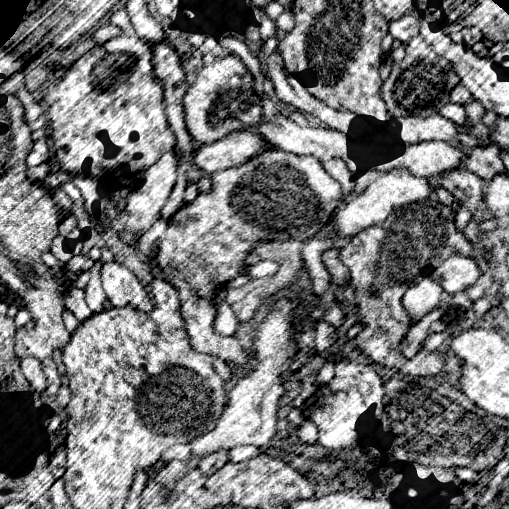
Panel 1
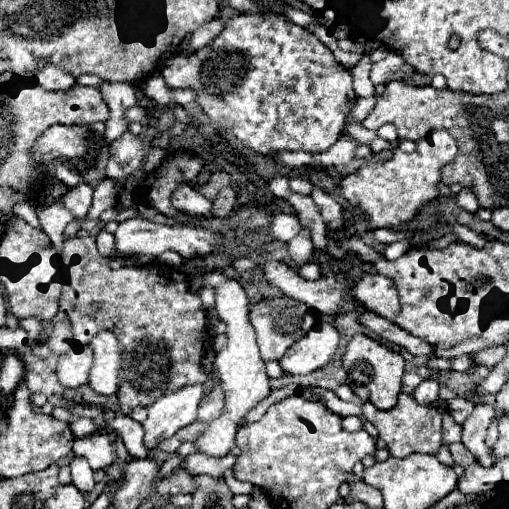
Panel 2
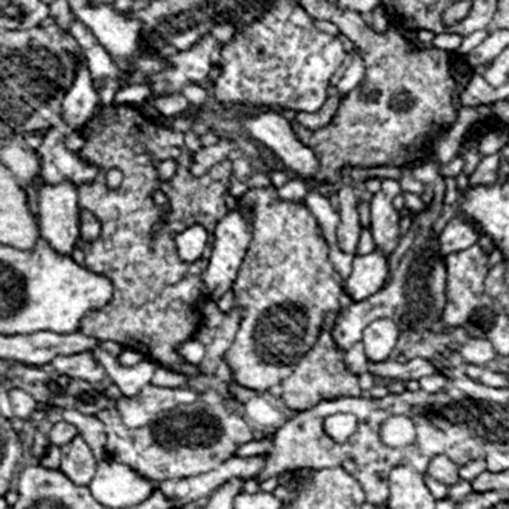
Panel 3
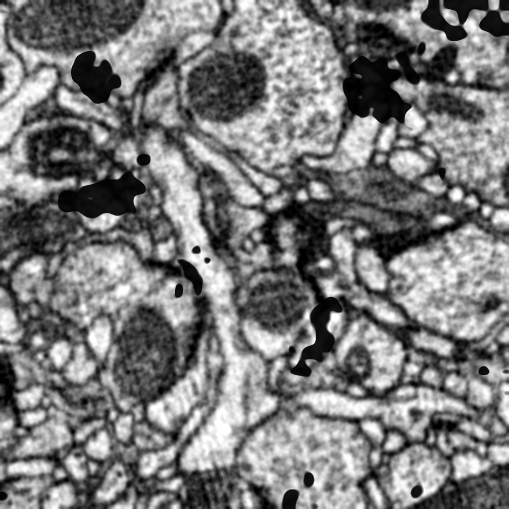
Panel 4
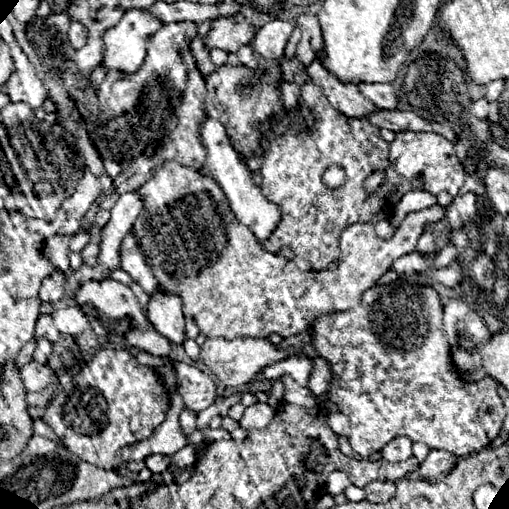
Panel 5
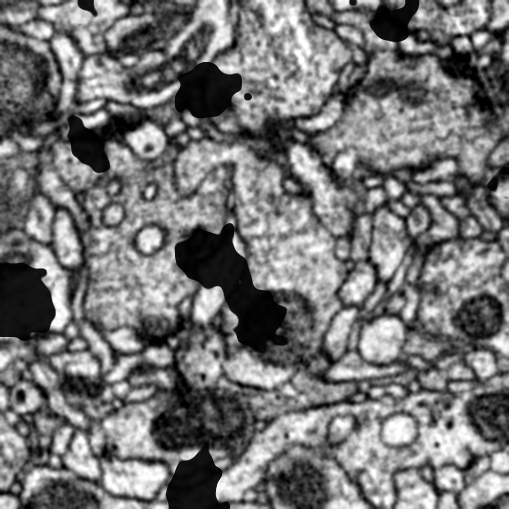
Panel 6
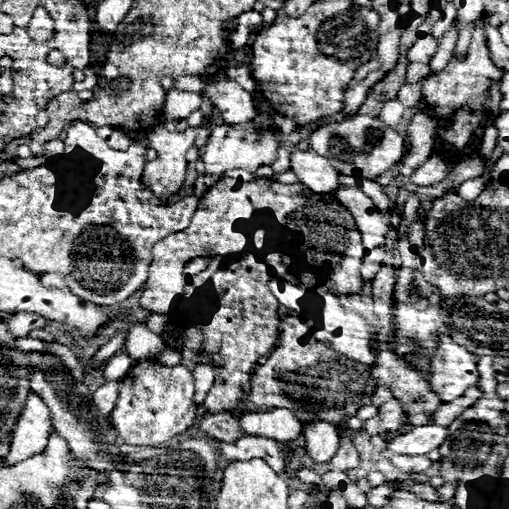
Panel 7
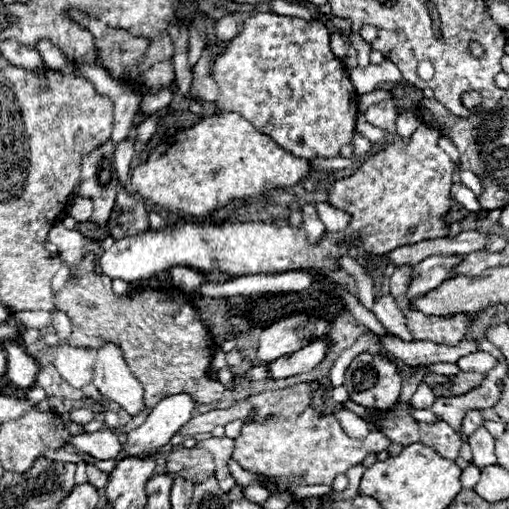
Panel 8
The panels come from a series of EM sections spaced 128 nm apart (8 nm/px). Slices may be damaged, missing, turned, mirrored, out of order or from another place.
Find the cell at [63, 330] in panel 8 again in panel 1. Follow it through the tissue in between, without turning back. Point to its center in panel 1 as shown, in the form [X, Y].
[478, 288]

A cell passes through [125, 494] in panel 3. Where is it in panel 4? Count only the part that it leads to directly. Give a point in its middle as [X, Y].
[244, 397]

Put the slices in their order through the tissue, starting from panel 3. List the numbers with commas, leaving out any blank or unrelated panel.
3, 6, 5, 7, 1, 4, 2, 8

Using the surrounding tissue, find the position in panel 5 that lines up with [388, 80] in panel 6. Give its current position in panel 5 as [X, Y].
[322, 458]

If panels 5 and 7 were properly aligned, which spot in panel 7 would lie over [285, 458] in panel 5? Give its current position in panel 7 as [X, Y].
[138, 86]

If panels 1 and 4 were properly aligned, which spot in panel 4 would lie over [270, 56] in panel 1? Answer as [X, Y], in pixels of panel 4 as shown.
[362, 412]

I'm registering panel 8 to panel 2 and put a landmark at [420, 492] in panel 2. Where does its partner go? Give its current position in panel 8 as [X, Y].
[426, 491]

